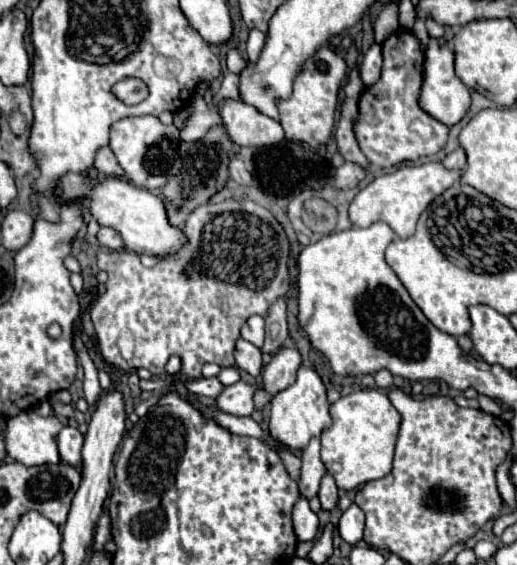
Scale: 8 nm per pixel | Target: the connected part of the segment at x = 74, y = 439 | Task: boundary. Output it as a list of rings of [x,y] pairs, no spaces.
[[[62,427],[62,431],[58,433],[58,451],[60,451],[60,459],[68,465],[78,465],[82,461],[82,443],[84,437],[76,427]]]

